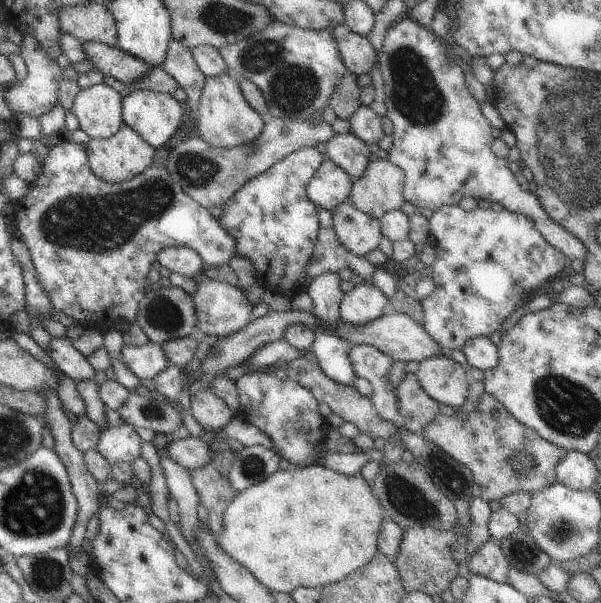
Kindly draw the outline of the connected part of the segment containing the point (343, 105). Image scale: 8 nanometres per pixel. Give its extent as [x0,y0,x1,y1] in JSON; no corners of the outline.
[329,72,363,120]

